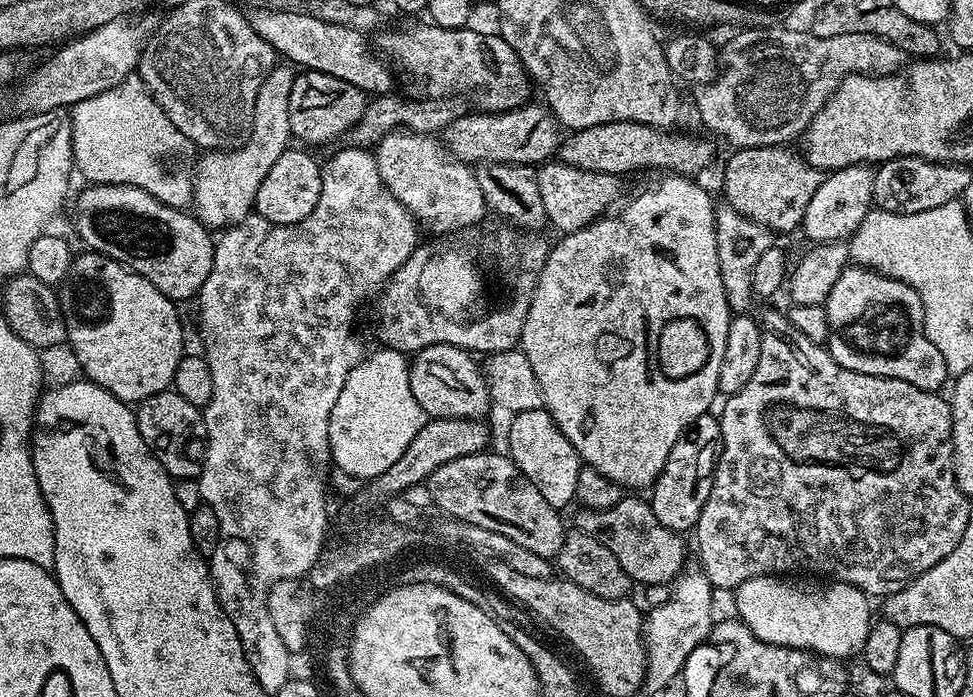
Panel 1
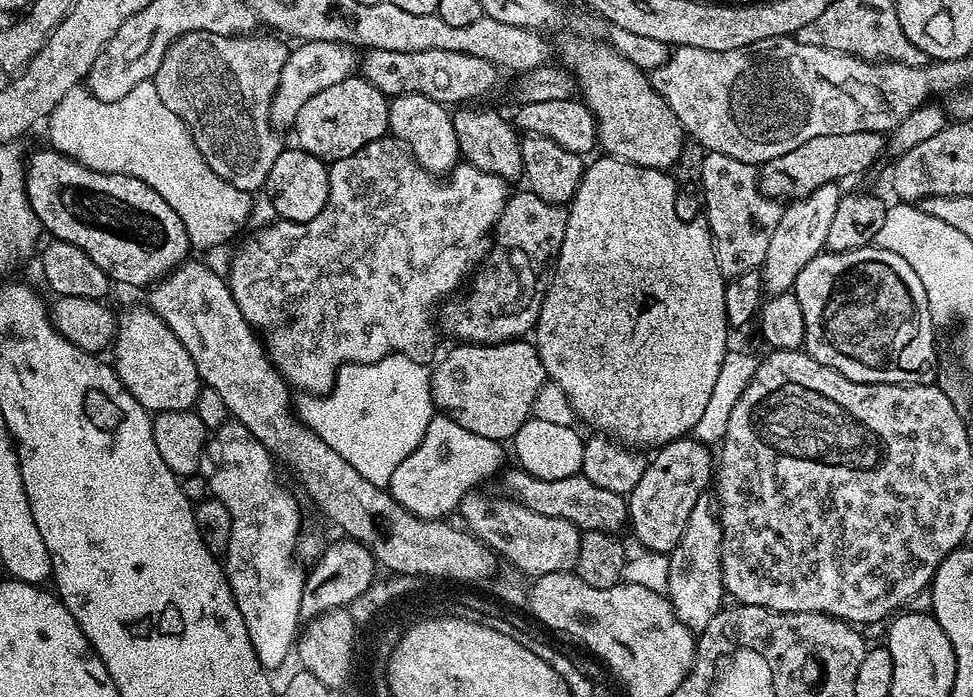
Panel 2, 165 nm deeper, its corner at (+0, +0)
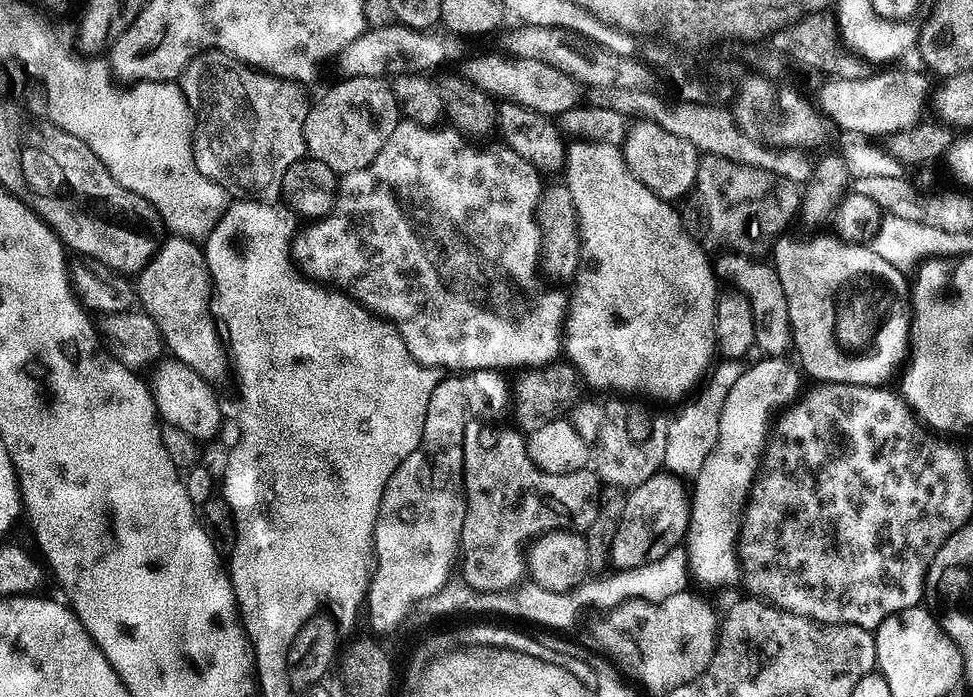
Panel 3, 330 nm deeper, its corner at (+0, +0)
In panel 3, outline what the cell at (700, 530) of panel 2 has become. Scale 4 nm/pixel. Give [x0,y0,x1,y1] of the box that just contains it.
[686,356,802,588]

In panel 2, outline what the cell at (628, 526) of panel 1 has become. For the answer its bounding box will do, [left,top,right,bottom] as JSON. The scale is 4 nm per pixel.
[503,466,628,533]

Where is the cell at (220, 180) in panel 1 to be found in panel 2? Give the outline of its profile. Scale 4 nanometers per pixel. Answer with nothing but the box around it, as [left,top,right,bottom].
[268,40,358,130]

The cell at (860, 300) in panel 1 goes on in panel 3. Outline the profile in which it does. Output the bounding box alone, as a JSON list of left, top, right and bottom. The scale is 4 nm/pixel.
[771,234,910,385]

